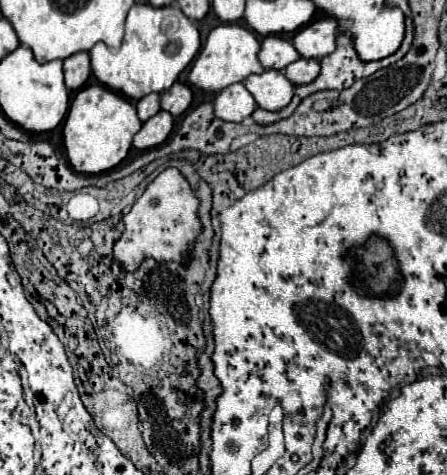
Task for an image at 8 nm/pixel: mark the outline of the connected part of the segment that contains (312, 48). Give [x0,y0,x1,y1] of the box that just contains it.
[293,18,337,60]

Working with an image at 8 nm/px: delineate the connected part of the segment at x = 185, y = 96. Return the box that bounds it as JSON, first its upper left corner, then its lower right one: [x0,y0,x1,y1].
[161,82,193,116]

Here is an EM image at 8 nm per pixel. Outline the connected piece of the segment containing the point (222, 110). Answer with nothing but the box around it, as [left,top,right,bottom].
[213,82,257,122]

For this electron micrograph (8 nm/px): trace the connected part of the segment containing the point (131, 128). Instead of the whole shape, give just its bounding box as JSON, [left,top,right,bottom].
[63,84,141,174]

